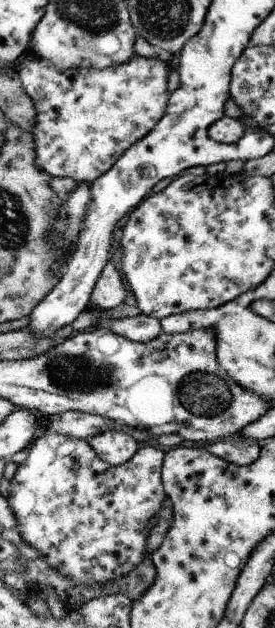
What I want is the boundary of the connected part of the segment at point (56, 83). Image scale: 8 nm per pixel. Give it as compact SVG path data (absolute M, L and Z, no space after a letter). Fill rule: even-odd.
M161 52L158 59L135 55L124 65L104 69L75 67L62 70L29 53L27 59L17 74L37 111L32 132L36 146L34 162L52 177L69 177L76 183L94 182L109 172L127 149L149 134L165 114L169 100L167 81L172 70L165 53Z

